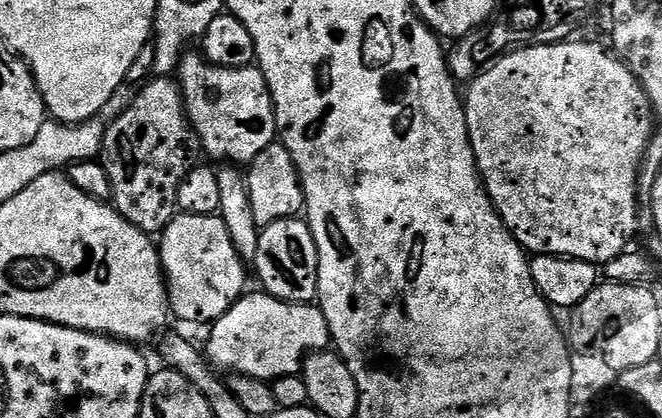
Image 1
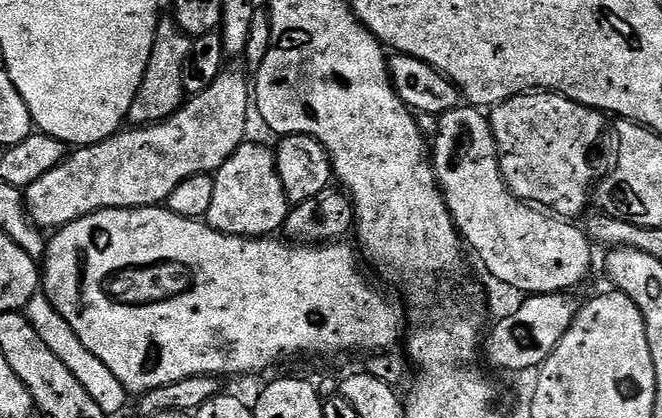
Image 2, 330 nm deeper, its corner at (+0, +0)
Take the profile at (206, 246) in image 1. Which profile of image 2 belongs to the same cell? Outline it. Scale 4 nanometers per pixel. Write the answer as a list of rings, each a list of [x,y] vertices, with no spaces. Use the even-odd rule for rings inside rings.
[[[245,142],[214,174],[214,199],[206,222],[227,236],[272,236],[283,229],[289,211],[286,190],[282,190],[282,178],[278,178],[275,151],[264,144]]]

